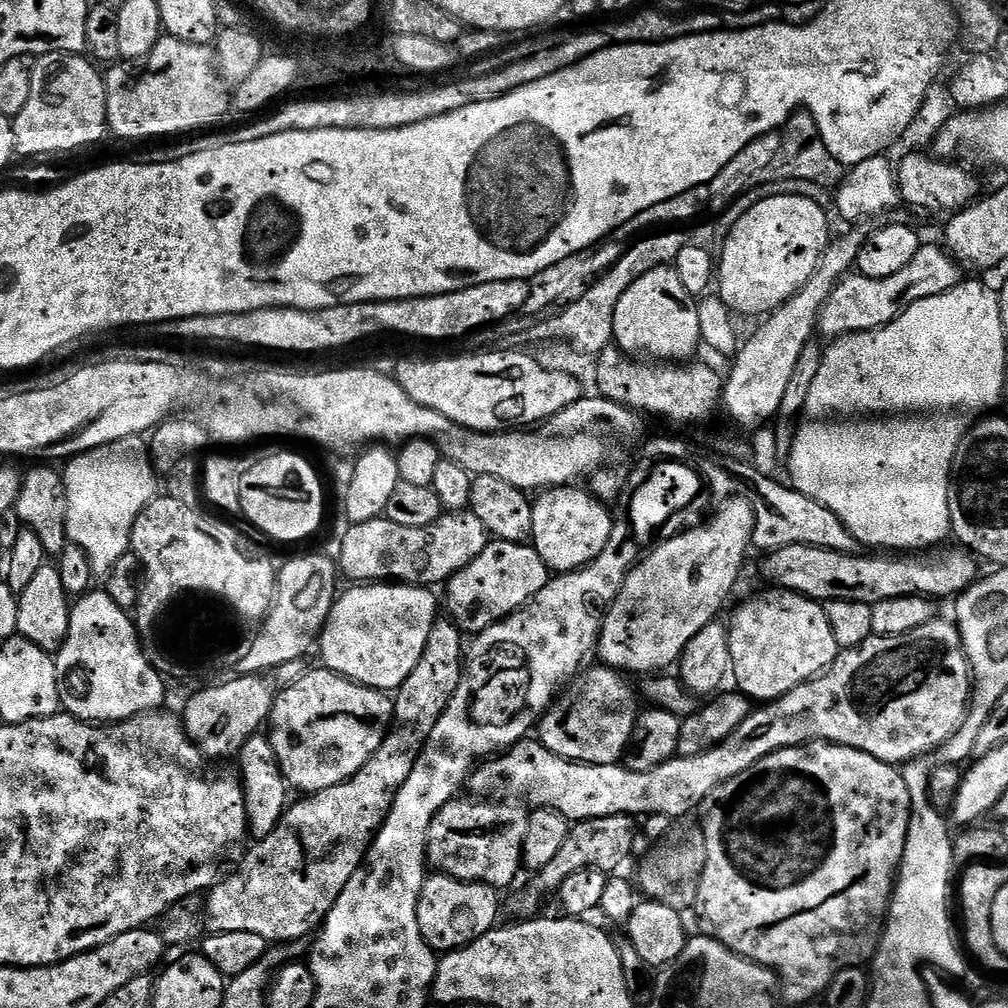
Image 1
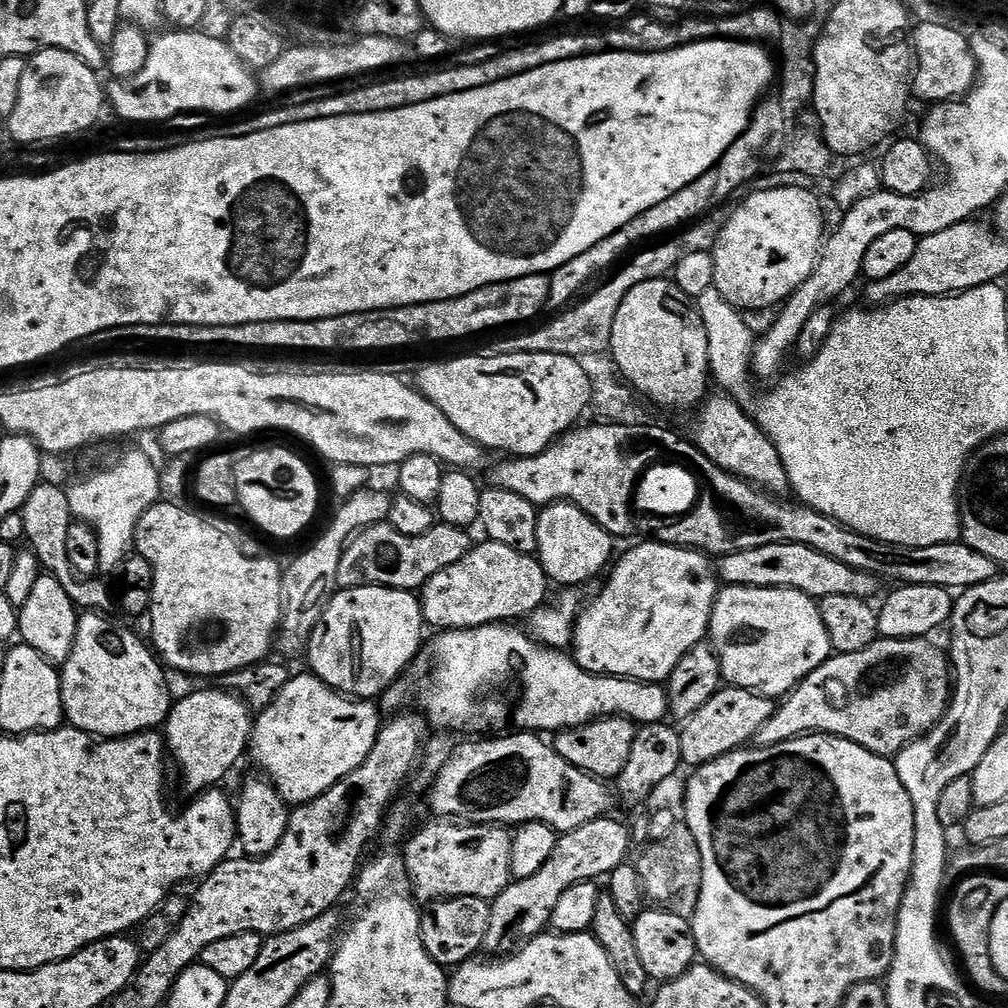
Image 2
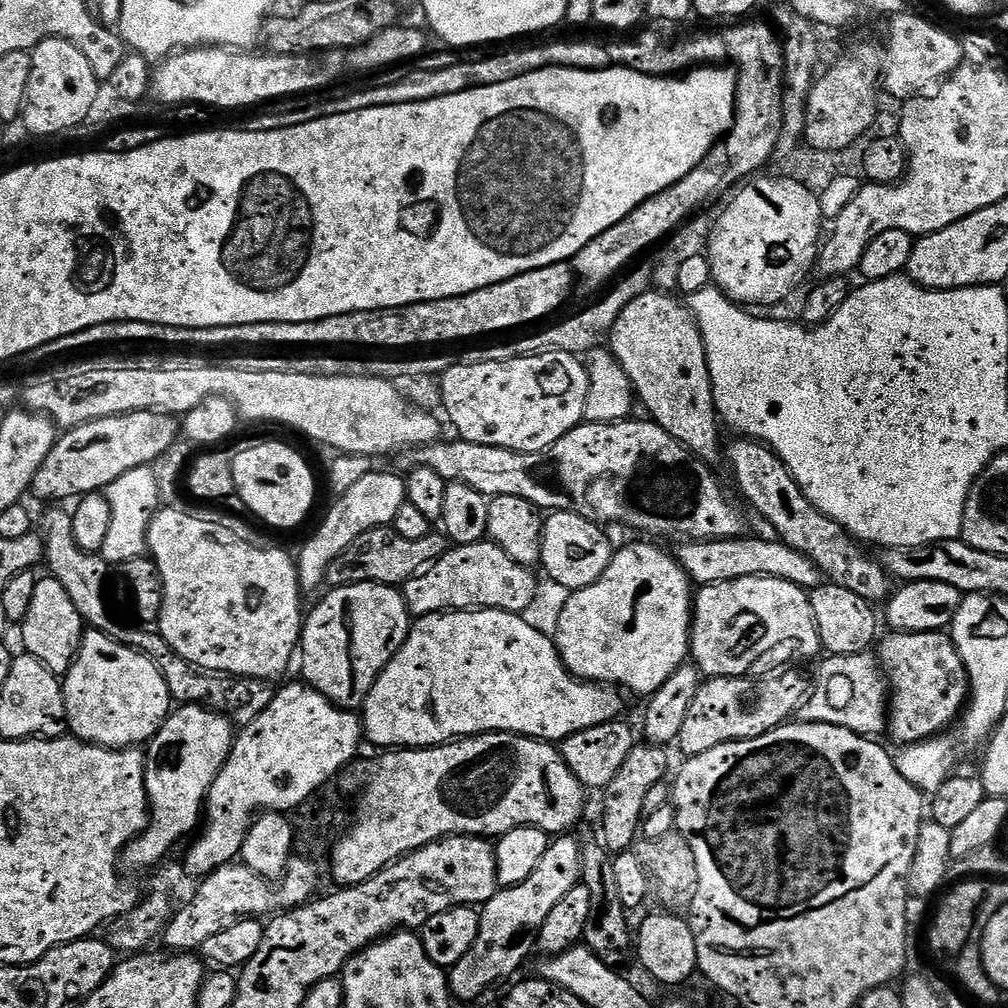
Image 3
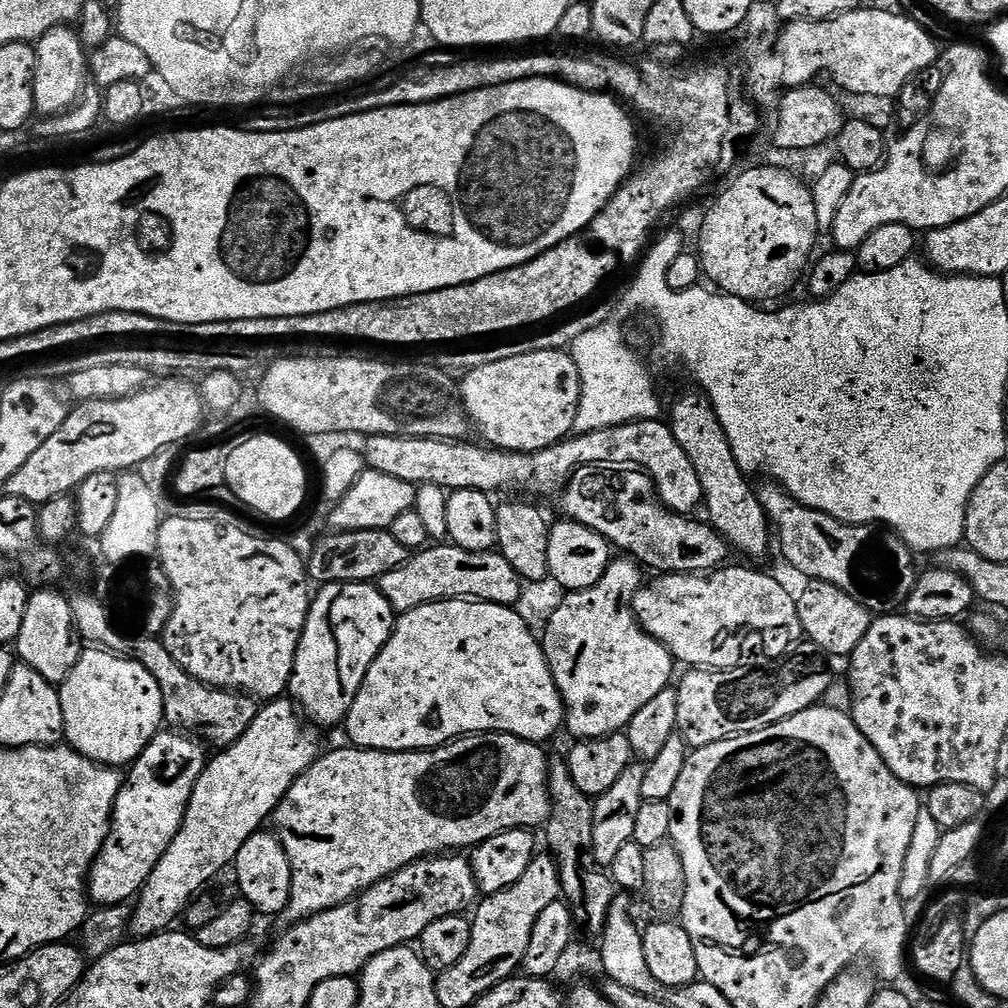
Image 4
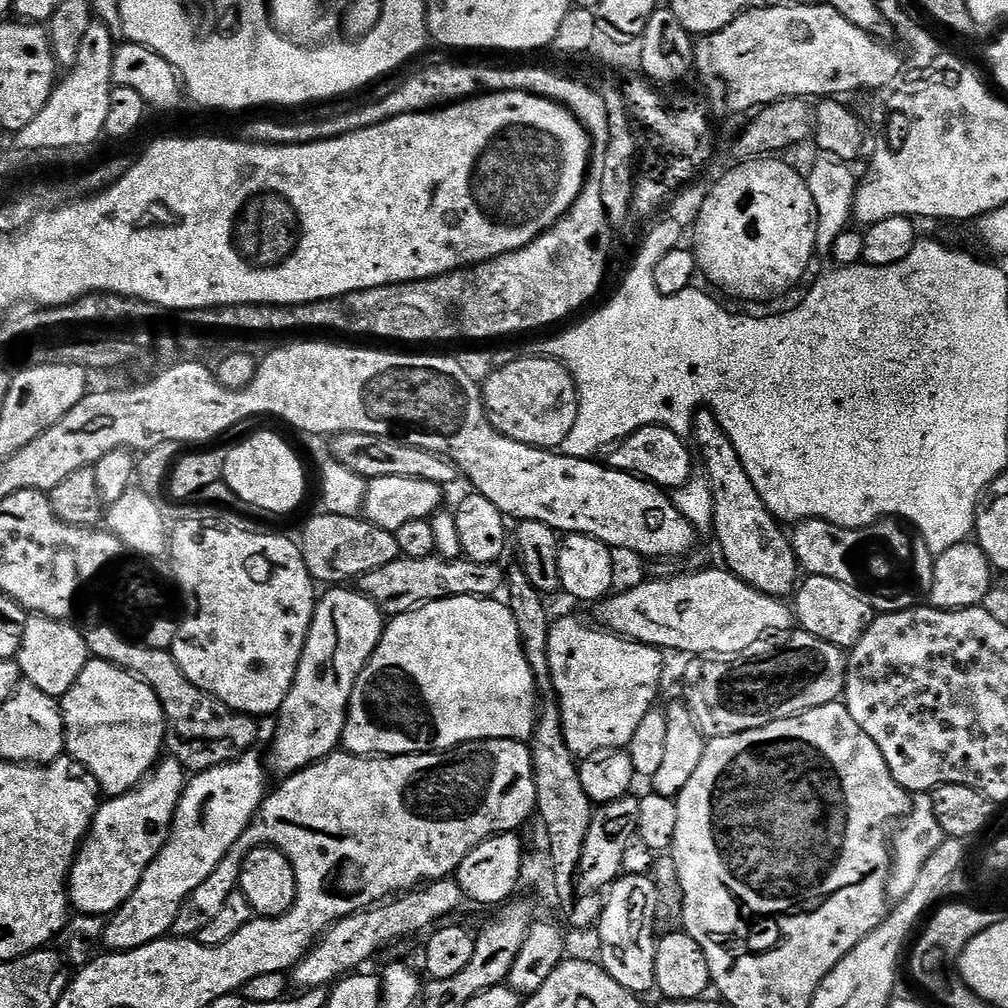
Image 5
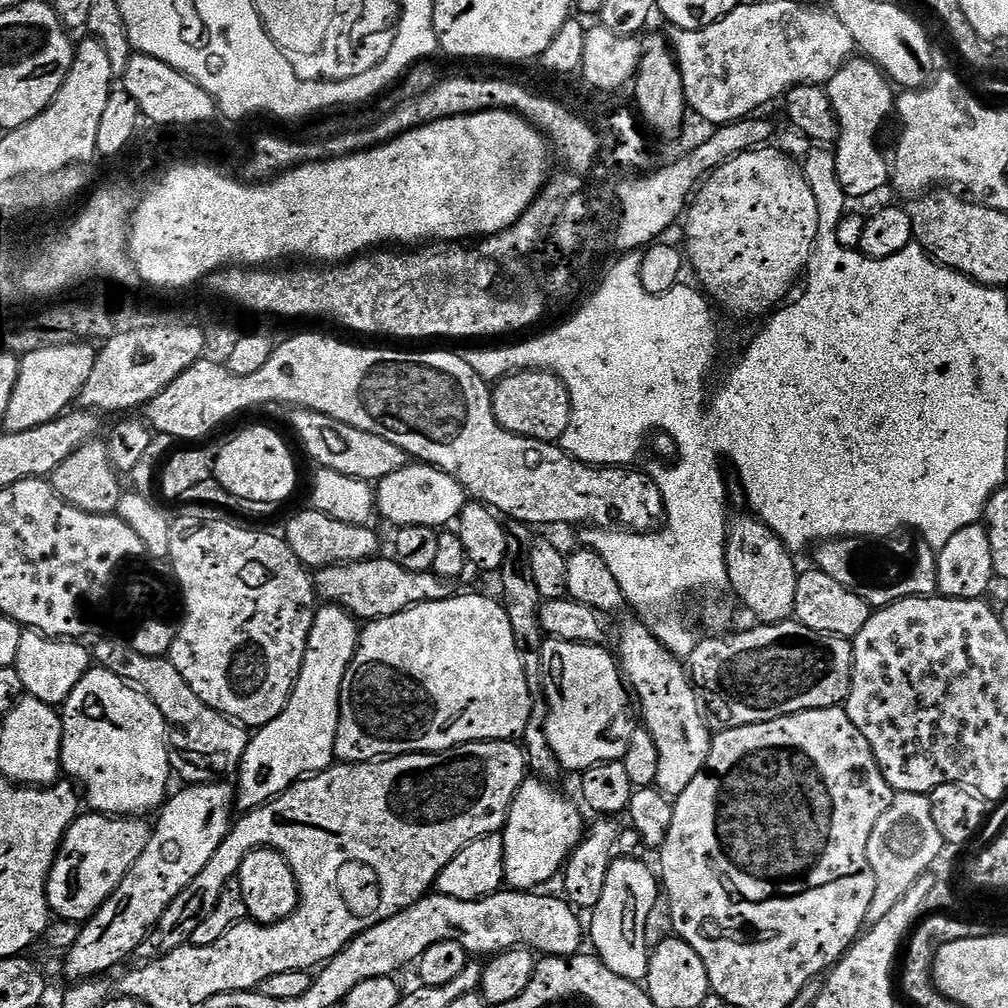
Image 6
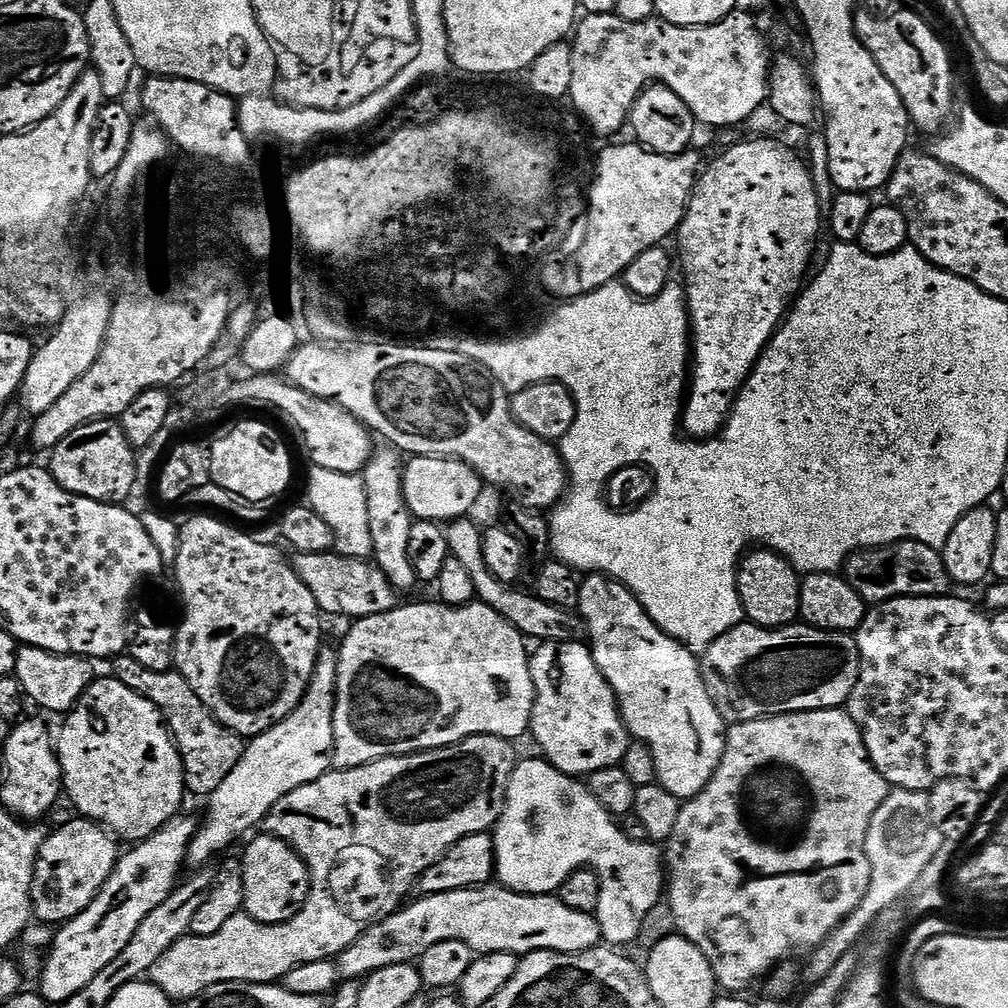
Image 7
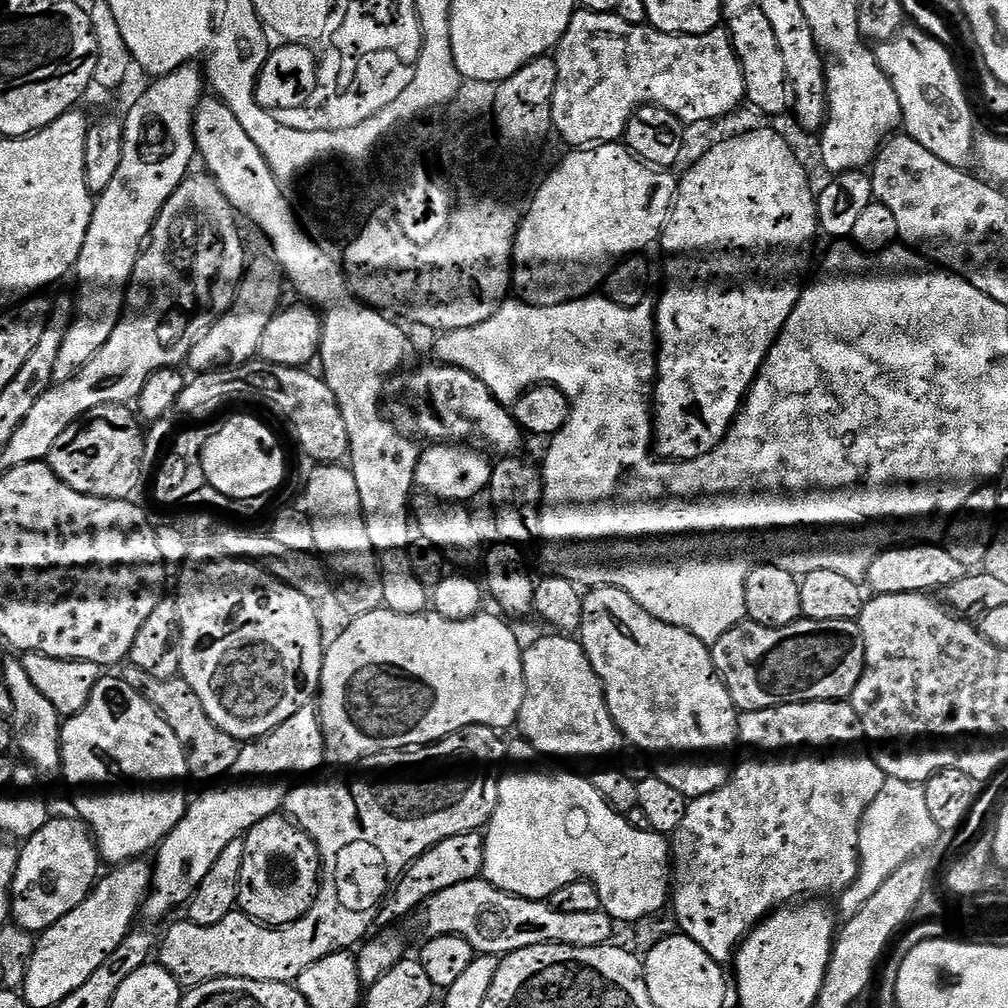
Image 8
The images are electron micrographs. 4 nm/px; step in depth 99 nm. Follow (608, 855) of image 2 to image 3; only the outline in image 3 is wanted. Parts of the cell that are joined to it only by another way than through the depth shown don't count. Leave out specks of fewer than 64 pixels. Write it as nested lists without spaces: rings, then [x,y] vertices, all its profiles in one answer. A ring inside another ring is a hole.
[[[560,834],[549,843],[542,862],[534,866],[534,874],[526,882],[518,882],[509,888],[501,887],[480,909],[478,938],[474,946],[448,972],[448,987],[457,1001],[476,1000],[487,988],[500,984],[503,980],[511,981],[516,971],[524,964],[524,959],[536,948],[536,936],[542,922],[558,902],[570,890],[574,890],[582,880],[582,844],[572,834]]]

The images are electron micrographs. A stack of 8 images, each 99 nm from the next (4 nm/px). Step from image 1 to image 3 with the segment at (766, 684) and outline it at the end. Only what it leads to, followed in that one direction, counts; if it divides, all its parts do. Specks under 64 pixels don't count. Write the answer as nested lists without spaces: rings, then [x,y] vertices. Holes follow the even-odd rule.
[[[751,576],[730,582],[705,584],[695,593],[692,606],[692,627],[690,629],[690,656],[705,677],[748,676],[751,668],[767,652],[775,650],[779,644],[793,644],[806,655],[821,651],[818,626],[814,626],[814,614],[810,610],[809,593],[778,578]]]

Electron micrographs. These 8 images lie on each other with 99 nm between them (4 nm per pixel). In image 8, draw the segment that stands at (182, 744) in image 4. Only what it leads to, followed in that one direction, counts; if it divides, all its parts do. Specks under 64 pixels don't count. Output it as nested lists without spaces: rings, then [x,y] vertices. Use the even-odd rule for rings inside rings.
[[[49,819],[48,824],[42,826],[38,834],[23,841],[19,849],[20,861],[16,864],[12,883],[10,916],[23,932],[44,933],[79,906],[98,883],[102,861],[95,839],[83,820],[71,819]]]

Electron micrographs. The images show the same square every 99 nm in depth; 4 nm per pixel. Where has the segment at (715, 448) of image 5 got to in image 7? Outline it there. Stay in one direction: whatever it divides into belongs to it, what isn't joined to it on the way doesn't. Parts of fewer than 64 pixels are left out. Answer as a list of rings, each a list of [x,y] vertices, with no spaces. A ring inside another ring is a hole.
[[[752,550],[741,559],[736,570],[736,589],[743,615],[763,628],[784,628],[797,623],[800,615],[802,576],[784,556],[771,550]]]

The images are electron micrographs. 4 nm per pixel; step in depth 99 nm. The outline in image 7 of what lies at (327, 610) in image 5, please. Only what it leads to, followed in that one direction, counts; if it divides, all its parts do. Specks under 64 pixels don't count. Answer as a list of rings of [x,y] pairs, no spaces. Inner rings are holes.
[[[321,647],[312,680],[298,706],[270,730],[247,741],[240,761],[207,801],[208,813],[199,821],[196,836],[188,846],[186,864],[192,870],[211,865],[223,848],[228,848],[243,832],[251,833],[263,825],[270,810],[298,786],[306,786],[329,771],[334,742],[334,706],[338,666],[335,647]]]

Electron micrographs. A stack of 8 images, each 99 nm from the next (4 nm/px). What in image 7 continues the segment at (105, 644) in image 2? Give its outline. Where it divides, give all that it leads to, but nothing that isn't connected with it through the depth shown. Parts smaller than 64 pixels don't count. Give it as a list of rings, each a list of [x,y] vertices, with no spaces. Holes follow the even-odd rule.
[[[109,678],[109,680],[93,679],[92,685],[80,696],[78,703],[72,707],[71,712],[67,713],[64,729],[61,730],[60,736],[55,741],[56,754],[60,757],[60,765],[64,771],[63,791],[72,799],[72,804],[77,808],[81,817],[87,818],[93,822],[99,822],[109,833],[115,834],[121,841],[132,840],[128,842],[139,842],[145,840],[147,836],[153,836],[159,832],[164,825],[169,824],[171,820],[181,811],[180,803],[186,798],[184,786],[183,760],[173,736],[165,724],[159,710],[142,694],[136,693],[130,686],[126,686],[122,681]]]

